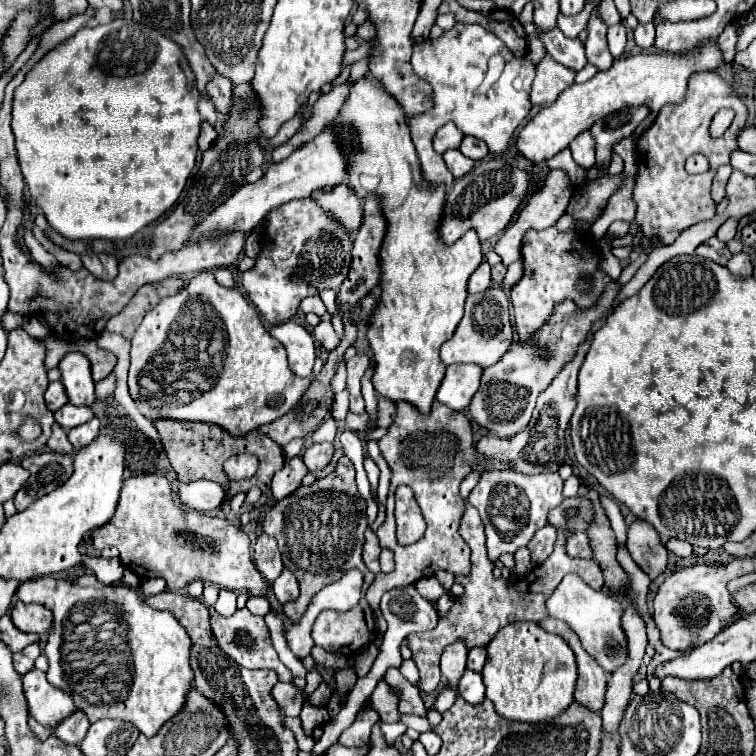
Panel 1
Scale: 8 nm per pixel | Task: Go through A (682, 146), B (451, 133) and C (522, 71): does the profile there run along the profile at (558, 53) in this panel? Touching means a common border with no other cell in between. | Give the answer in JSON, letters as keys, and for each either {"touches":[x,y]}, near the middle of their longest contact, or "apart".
{"A":"apart","B":"apart","C":"apart"}

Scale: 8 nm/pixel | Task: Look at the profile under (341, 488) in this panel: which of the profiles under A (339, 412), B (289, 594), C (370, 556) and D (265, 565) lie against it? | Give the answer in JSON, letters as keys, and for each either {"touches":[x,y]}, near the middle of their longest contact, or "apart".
{"A":"apart","B":{"touches":[297,582]},"C":{"touches":[362,552]},"D":{"touches":[277,547]}}

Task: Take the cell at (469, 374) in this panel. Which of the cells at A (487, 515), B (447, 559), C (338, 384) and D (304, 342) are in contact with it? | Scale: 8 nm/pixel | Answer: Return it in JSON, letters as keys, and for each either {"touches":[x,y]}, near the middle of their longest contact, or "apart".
{"A":"apart","B":{"touches":[449,407]},"C":"apart","D":"apart"}

